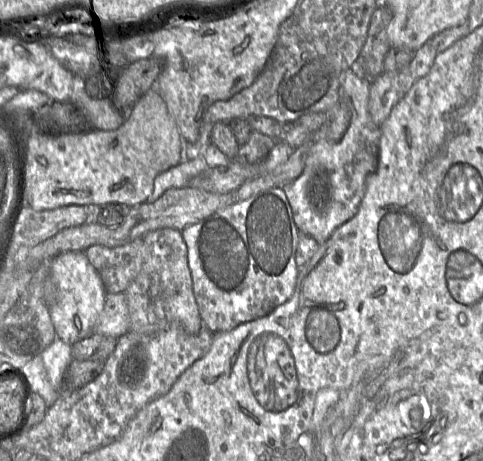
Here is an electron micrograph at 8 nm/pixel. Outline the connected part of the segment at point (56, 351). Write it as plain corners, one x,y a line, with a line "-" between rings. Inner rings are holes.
56,336
54,341
40,354
51,385
60,393
65,373
72,361
71,346

